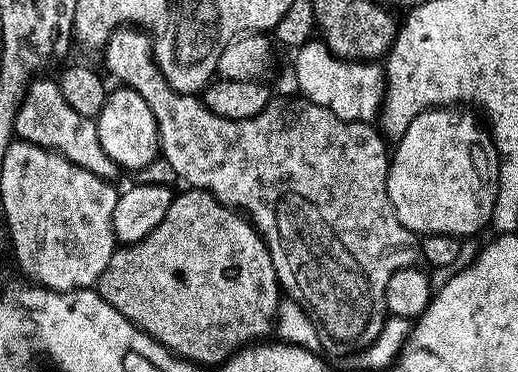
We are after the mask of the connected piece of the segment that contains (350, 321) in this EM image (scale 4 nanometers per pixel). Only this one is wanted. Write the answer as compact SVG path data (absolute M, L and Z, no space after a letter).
M135 26L117 28L116 31L112 32L110 38L104 43L102 55L104 55L105 68L103 68L103 71L109 77L112 75L114 79L120 80L116 82L119 82L123 87L137 91L142 96L143 101L150 106L150 110L153 111L154 122L157 123L159 155L166 162L170 162L177 181L183 182L185 180L185 185L188 188L200 188L203 192L210 193L211 196L218 198L228 207L239 209L243 215L252 221L252 225L256 227L256 231L259 232L260 237L264 239L270 250L270 258L274 262L274 270L276 277L280 279L281 289L291 299L303 304L307 309L308 317L312 319L318 330L321 349L325 353L333 352L336 356L344 356L347 352L354 351L355 348L364 348L367 344L374 343L384 332L384 320L386 321L388 310L386 306L386 286L390 282L390 277L398 270L413 267L418 260L417 233L411 232L406 226L402 226L402 222L390 202L390 194L388 193L390 148L385 137L371 123L363 120L344 121L328 108L316 105L314 102L296 94L284 96L281 100L269 99L268 105L258 114L254 114L254 118L246 118L245 120L218 118L218 114L209 110L199 95L179 92L174 90L174 86L170 86L170 82L166 82L166 78L160 67L156 65L156 59L152 53L151 36Z

